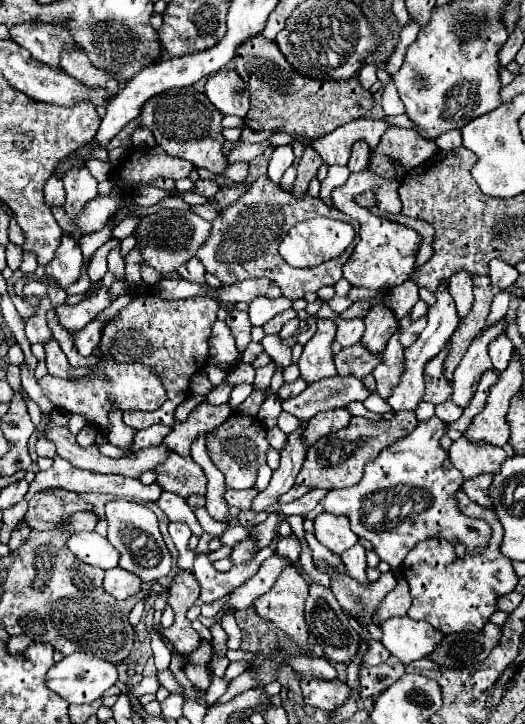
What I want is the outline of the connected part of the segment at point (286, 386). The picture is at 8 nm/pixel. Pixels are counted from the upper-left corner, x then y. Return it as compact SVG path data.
M299 377L297 381L293 381L293 383L283 383L283 387L279 389L279 399L281 401L285 401L285 399L291 399L291 397L297 397L301 391L305 391L305 387L307 387L307 383Z

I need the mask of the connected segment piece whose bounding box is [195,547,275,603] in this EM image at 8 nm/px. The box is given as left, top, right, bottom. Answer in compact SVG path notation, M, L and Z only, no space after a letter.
M265 547L251 561L241 563L241 565L233 565L231 571L227 571L227 573L215 571L209 557L199 555L195 559L195 579L201 585L201 595L199 595L197 603L213 603L213 601L229 595L229 591L235 591L241 583L251 579L259 571L261 563L265 559L273 557L273 553L275 553L275 549Z

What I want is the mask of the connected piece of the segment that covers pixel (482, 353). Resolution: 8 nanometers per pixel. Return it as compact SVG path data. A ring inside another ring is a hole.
M507 317L499 319L495 325L487 327L485 331L481 331L471 347L467 349L463 361L459 363L455 375L453 375L453 401L459 405L459 407L467 407L473 393L477 391L477 383L481 379L481 375L485 371L491 371L493 369L493 363L489 359L489 353L487 353L487 347L493 339L497 339L501 333L505 333L507 329Z

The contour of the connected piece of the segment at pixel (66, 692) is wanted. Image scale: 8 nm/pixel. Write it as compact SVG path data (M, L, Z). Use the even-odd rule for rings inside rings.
M73 653L69 657L63 657L59 663L55 663L51 667L51 671L47 671L47 687L51 691L55 691L57 695L61 695L65 701L69 703L91 703L99 697L103 697L103 693L113 687L117 683L119 675L117 675L117 665L105 659L99 659L95 655L87 655L87 653Z

